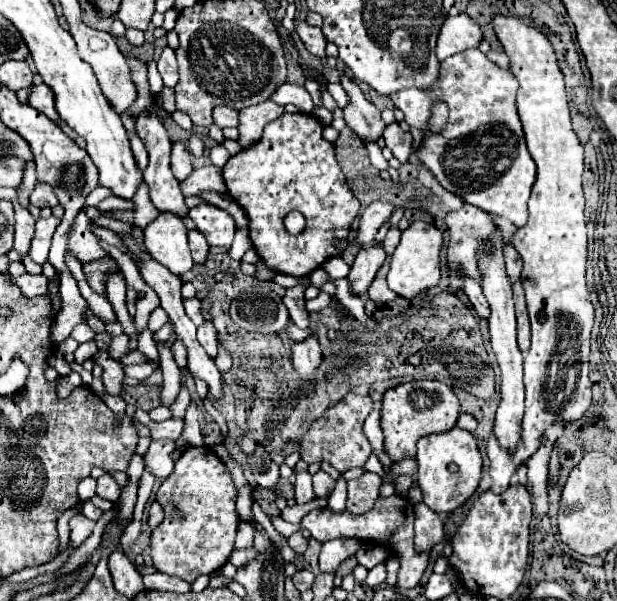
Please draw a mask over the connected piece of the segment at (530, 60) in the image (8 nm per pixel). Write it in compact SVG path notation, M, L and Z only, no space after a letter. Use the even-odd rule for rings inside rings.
M494 17L494 31L510 57L510 71L520 83L518 115L524 125L528 151L536 161L538 175L528 201L528 221L520 227L510 243L524 261L522 287L532 323L532 345L524 355L526 413L522 419L520 443L514 453L502 449L496 435L490 433L486 453L490 459L490 475L494 479L492 493L502 493L510 485L516 469L538 451L544 433L560 417L564 425L586 415L592 405L592 383L588 379L590 331L594 325L594 305L586 283L588 237L584 221L582 169L584 151L570 125L564 77L558 67L554 49L544 33L524 25L516 17Z

